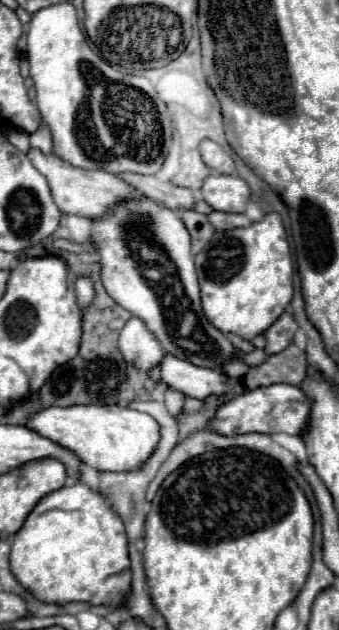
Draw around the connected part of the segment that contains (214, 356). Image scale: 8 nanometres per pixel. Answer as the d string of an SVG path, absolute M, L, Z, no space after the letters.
M144 198L144 200L132 200L132 202L124 202L116 208L112 208L112 214L108 218L102 218L102 220L94 220L92 222L92 238L94 238L94 244L98 248L98 254L100 254L100 266L102 266L102 282L104 282L104 288L106 292L122 306L126 308L128 312L132 312L134 316L138 316L146 328L150 328L150 332L154 332L154 336L158 336L158 342L162 344L162 348L166 352L170 352L172 356L178 356L180 360L188 360L192 362L194 366L204 366L204 368L212 368L212 370L222 370L226 362L232 362L232 360L242 360L242 352L232 346L232 342L226 338L226 334L222 334L220 330L216 330L208 320L206 316L202 314L202 304L200 304L200 288L198 288L198 278L196 278L196 270L194 270L194 256L190 254L190 234L188 230L184 228L184 224L180 222L180 212L174 212L174 210L168 210L168 208L162 208L158 206L154 200L150 198Z

